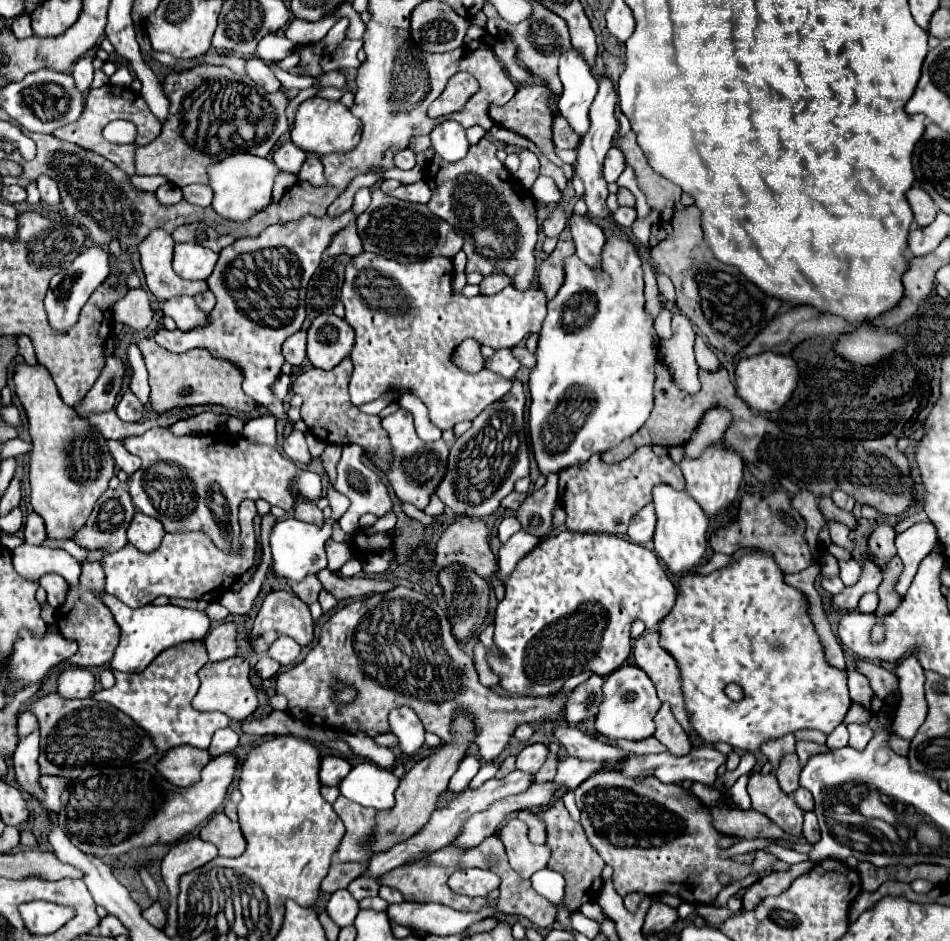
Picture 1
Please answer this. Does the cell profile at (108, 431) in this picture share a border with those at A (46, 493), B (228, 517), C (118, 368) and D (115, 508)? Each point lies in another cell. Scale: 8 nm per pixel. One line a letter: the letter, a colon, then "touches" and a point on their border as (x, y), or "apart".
A: touches (96, 429)
B: touches (135, 435)
C: touches (97, 413)
D: apart

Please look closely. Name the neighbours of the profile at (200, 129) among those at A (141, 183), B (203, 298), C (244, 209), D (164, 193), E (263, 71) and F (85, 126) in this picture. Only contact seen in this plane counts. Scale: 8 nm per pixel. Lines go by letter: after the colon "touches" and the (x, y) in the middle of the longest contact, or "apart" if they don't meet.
A: touches (155, 174)
B: apart
C: touches (212, 164)
D: touches (175, 185)
E: touches (269, 92)
F: touches (158, 134)

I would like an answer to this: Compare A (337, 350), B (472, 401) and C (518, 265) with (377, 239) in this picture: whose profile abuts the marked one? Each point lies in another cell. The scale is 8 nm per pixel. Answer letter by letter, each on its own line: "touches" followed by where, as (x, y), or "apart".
A: apart
B: touches (406, 263)
C: touches (447, 223)

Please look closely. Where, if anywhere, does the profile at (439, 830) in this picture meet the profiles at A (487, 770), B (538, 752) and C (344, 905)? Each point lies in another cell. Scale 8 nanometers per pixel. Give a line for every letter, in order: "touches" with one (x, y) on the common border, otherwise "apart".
A: touches (481, 784)
B: touches (524, 771)
C: touches (351, 895)

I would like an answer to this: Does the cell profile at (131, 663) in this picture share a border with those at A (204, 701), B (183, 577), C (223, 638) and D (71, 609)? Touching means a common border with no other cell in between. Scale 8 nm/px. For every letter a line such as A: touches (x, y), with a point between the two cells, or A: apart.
A: apart
B: touches (125, 603)
C: touches (208, 630)
D: touches (114, 619)

